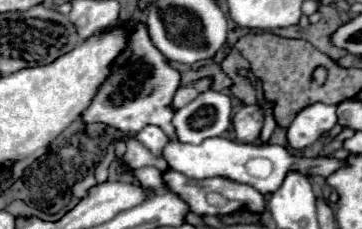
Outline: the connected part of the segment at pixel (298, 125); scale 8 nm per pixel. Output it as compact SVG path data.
M311 104L303 108L289 126L287 138L291 148L299 150L311 146L319 136L327 134L337 124L337 106L327 104Z

